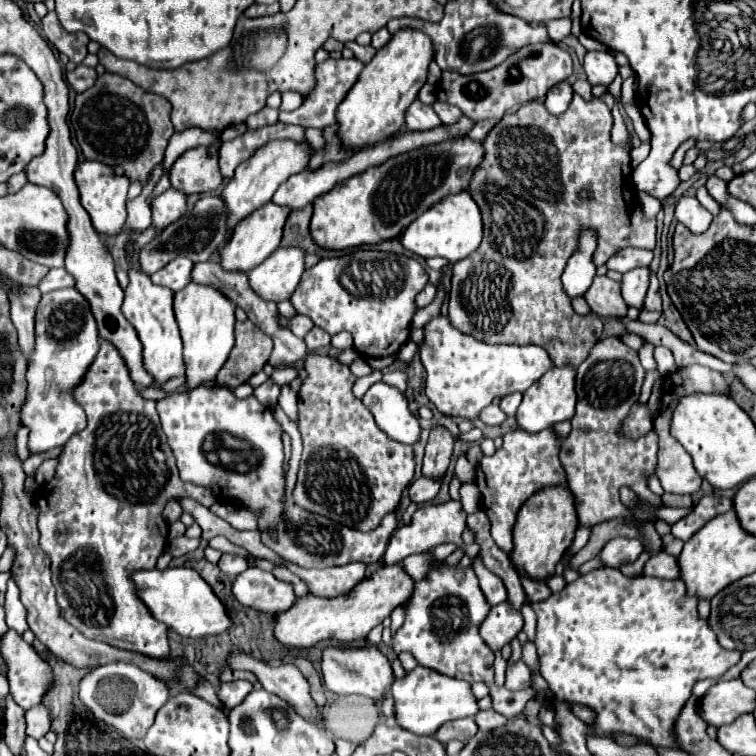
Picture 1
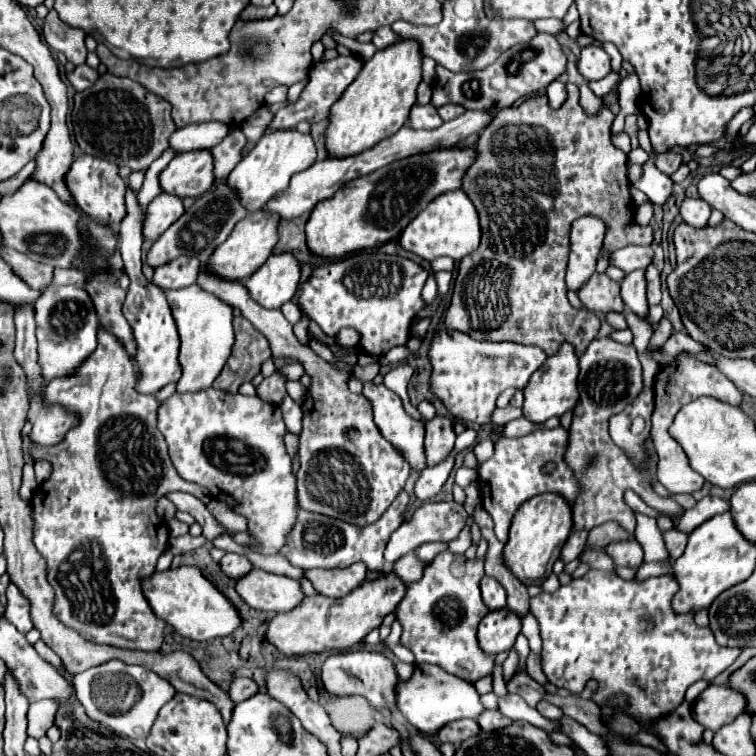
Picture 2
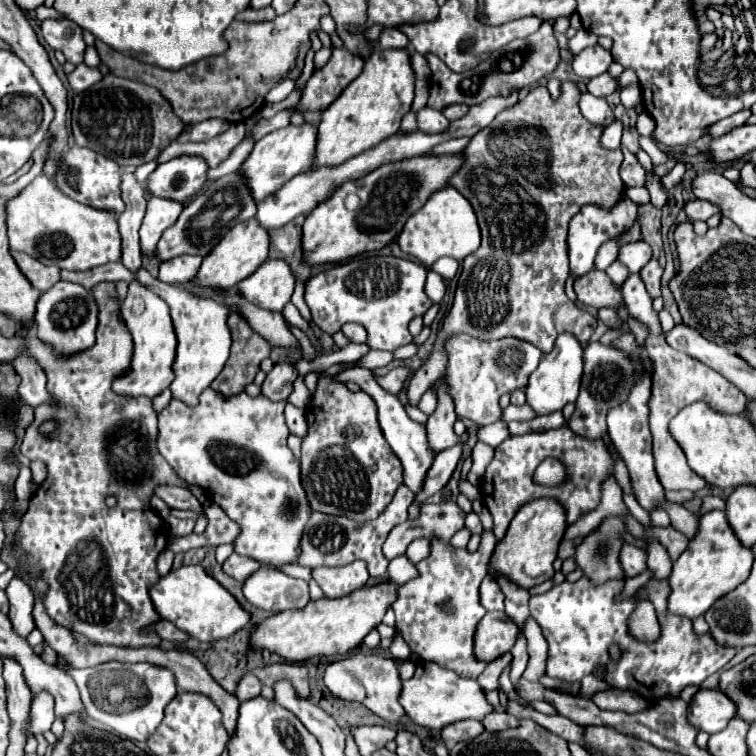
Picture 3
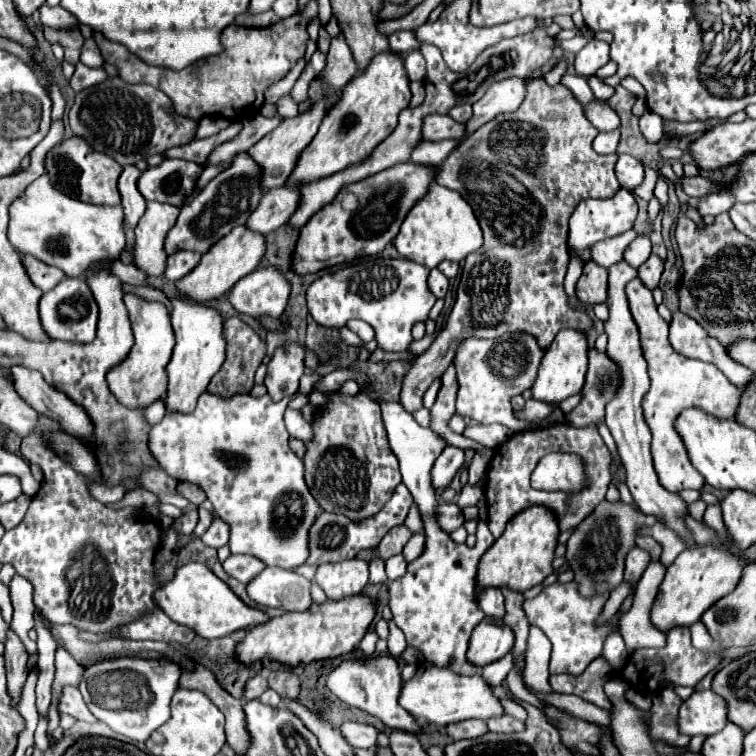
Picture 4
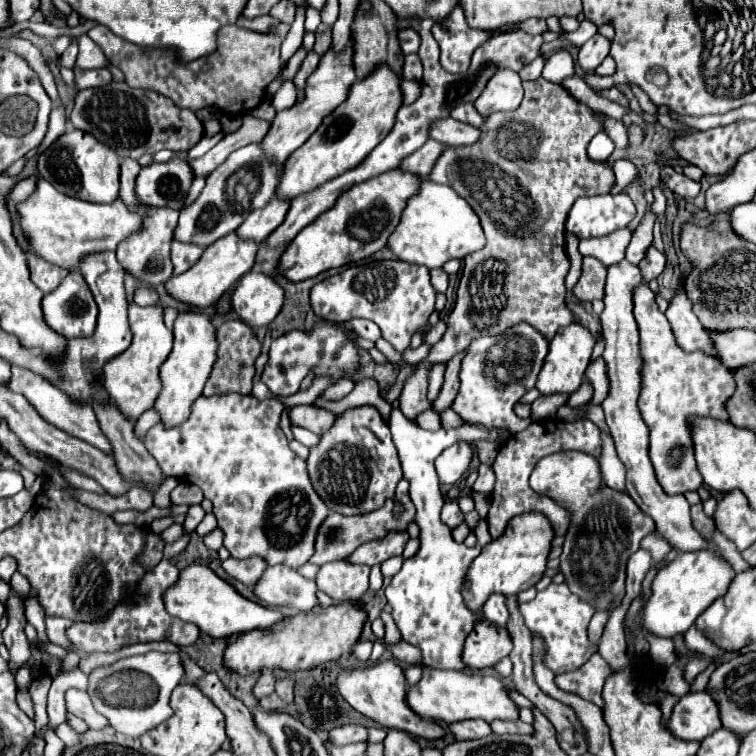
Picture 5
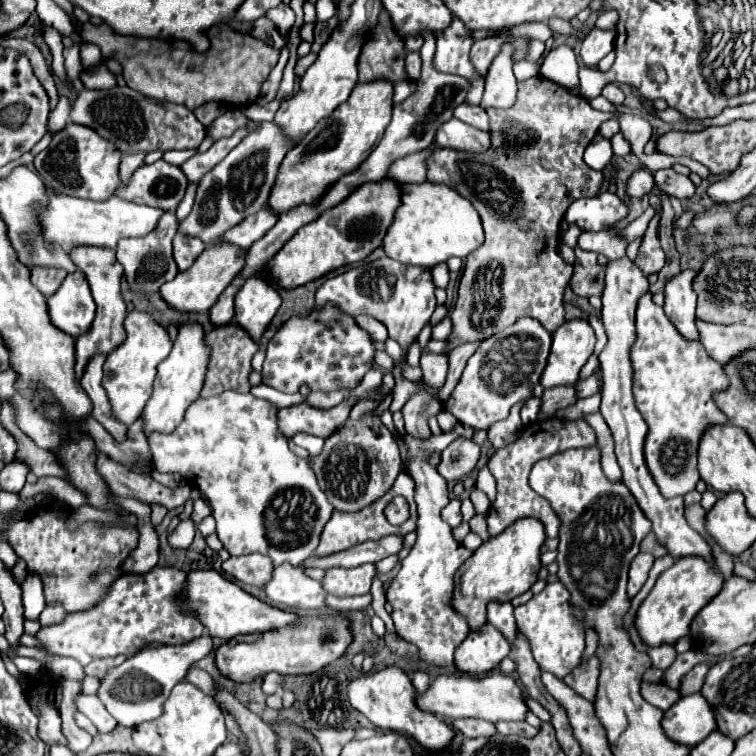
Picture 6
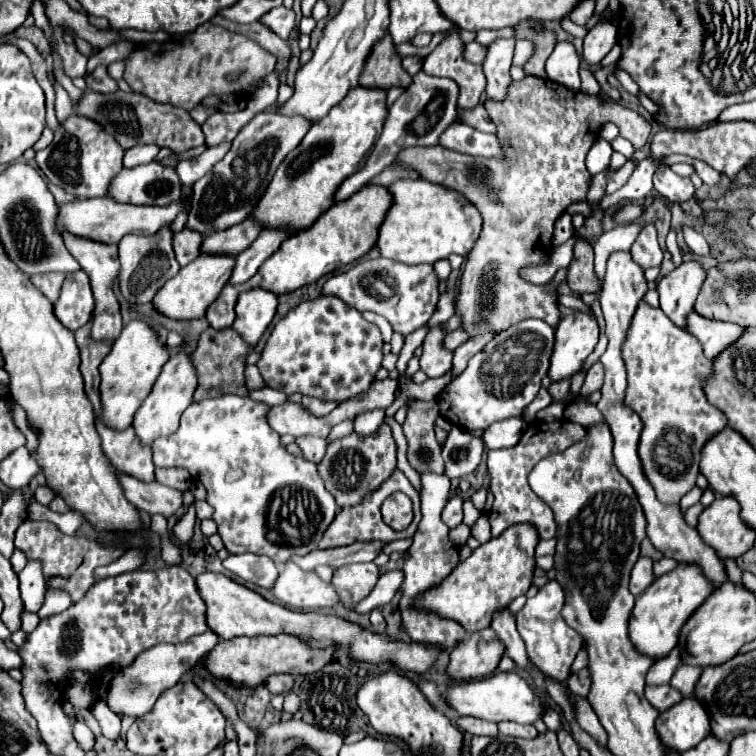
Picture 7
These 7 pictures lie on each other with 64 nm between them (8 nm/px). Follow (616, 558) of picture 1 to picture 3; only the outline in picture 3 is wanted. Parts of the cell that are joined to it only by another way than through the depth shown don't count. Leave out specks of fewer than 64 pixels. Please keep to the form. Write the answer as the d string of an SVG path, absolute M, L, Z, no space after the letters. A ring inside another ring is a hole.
M624 544L622 552L620 552L620 562L622 562L626 578L642 574L646 570L646 560L648 560L648 554L646 554L644 548L638 548L638 546L632 546L632 544Z

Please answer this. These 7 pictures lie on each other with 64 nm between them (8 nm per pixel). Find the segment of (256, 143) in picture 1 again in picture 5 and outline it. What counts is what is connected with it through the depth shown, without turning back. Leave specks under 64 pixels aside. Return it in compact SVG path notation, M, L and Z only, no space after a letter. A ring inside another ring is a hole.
M214 134L214 136L204 136L194 148L190 148L188 150L188 160L192 160L192 158L200 158L200 156L204 156L214 144L218 144L218 140L222 138L222 134Z

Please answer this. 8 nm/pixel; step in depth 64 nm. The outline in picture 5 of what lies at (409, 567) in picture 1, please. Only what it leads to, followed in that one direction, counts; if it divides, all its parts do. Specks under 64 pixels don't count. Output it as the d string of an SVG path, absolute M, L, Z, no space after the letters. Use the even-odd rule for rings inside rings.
M392 556L392 558L384 560L384 562L380 564L382 574L384 574L384 576L394 576L394 574L400 570L400 564L402 564L402 556Z

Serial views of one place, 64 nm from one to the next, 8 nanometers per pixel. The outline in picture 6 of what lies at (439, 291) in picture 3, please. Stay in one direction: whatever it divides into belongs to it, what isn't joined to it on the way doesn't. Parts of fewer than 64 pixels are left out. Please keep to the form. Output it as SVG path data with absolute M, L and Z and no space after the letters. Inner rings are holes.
M438 264L438 266L432 268L432 276L434 276L434 284L436 284L438 288L446 288L446 284L448 284L448 276L450 276L450 270L448 270L446 264Z

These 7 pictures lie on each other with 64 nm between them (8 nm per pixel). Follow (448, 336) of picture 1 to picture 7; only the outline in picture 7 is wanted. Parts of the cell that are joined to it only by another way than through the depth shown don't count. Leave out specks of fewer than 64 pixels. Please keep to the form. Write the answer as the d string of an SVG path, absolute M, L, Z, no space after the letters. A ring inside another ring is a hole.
M524 320L510 326L482 348L468 362L468 368L438 394L440 416L468 432L482 432L498 420L524 418L526 406L536 398L540 382L548 374L552 350L554 328L550 324L542 320Z

